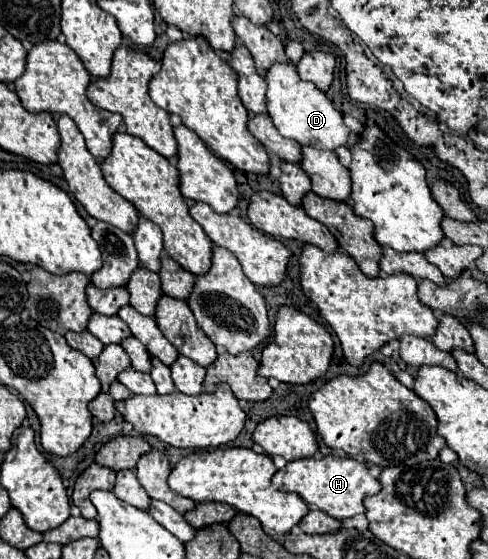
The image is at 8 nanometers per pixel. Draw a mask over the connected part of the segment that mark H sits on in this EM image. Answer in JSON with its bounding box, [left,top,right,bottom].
[271,457,381,519]

